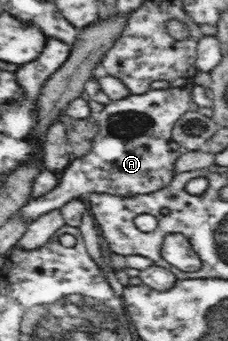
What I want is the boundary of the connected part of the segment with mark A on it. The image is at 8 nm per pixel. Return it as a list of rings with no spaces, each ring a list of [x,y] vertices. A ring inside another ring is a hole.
[[[183,87],[149,89],[141,95],[131,95],[112,101],[99,113],[92,115],[98,124],[98,133],[91,150],[81,158],[70,161],[59,177],[59,185],[39,198],[33,198],[17,213],[33,222],[39,216],[89,194],[115,195],[120,198],[146,196],[169,187],[175,178],[175,166],[184,151],[172,136],[177,120],[189,112],[192,96]]]

